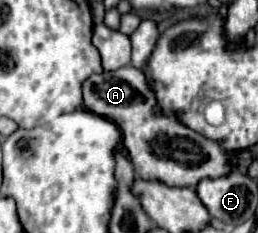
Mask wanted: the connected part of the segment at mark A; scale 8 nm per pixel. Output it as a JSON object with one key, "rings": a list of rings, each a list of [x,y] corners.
{"rings":[[[133,66],[107,74],[93,74],[83,84],[83,98],[87,110],[119,126],[135,174],[143,180],[159,180],[167,186],[195,188],[203,178],[221,178],[235,170],[235,164],[229,162],[229,156],[239,154],[239,150],[229,152],[219,142],[209,140],[181,124],[177,116],[163,114],[145,74]]]}

